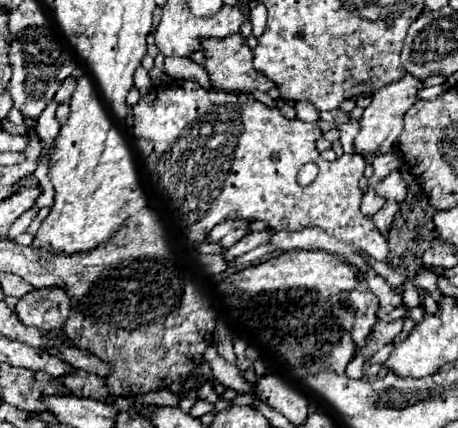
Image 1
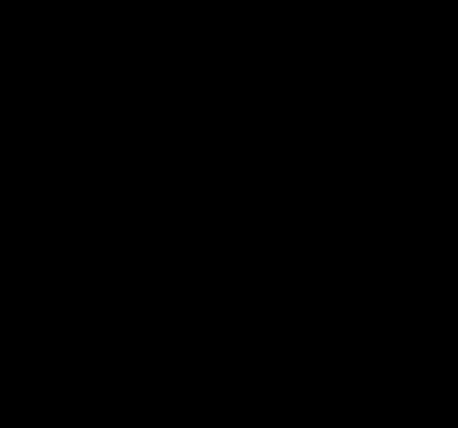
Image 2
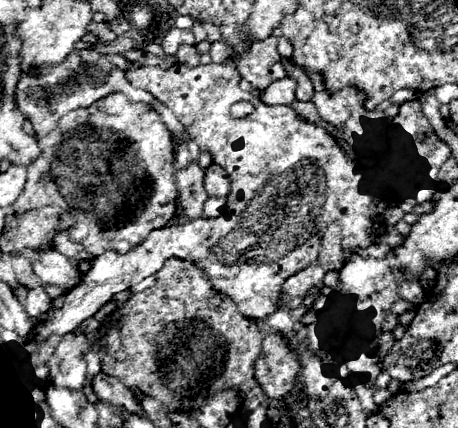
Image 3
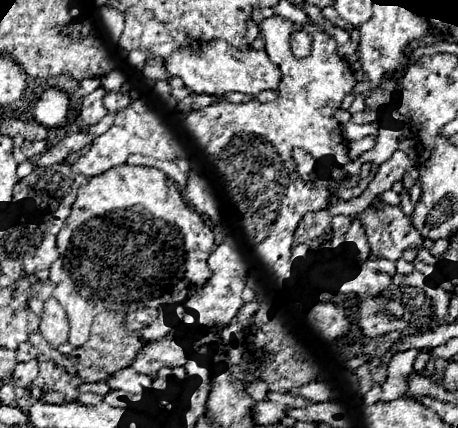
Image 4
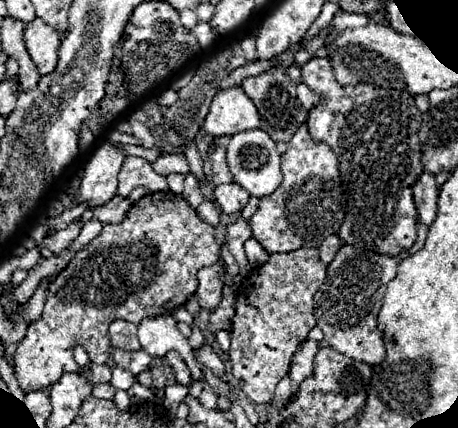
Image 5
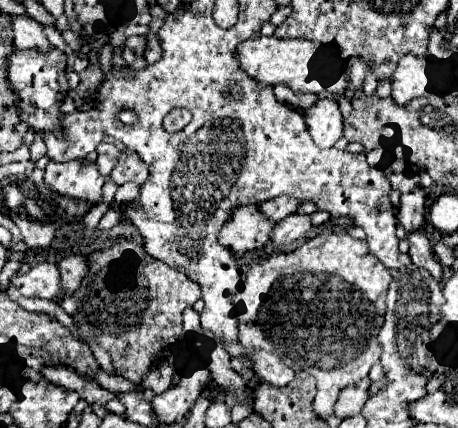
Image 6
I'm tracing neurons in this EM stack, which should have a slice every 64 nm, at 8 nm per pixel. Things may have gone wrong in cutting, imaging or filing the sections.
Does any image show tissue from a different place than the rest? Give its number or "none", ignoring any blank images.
5

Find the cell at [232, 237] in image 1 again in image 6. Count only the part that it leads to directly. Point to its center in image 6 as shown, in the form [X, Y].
[277, 209]

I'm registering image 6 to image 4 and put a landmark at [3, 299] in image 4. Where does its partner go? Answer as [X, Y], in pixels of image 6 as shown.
[401, 403]

